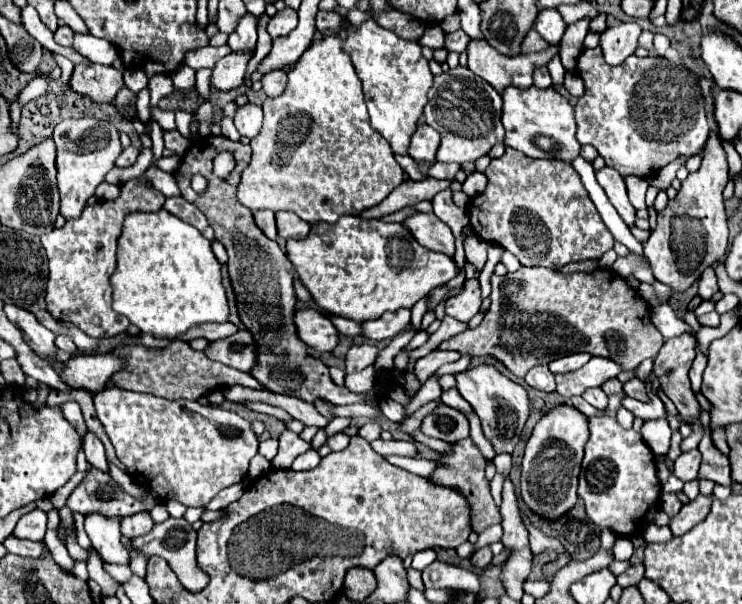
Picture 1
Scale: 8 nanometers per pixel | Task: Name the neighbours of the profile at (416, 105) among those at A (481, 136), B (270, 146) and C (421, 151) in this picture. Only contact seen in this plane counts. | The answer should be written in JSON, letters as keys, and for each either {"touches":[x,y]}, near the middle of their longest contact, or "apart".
{"A":{"touches":[427,94]},"B":{"touches":[361,89]},"C":{"touches":[410,139]}}

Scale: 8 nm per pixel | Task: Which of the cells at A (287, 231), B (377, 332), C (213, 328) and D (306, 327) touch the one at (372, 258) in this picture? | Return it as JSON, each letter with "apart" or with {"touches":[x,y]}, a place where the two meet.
{"A":{"touches":[301,238]},"B":{"touches":[386,312]},"C":"apart","D":{"touches":[321,310]}}

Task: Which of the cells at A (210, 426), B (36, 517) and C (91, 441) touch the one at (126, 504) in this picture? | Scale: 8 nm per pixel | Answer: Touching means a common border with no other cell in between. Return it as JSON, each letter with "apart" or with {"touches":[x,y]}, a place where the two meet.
{"A":{"touches":[155,494]},"B":"apart","C":{"touches":[99,469]}}

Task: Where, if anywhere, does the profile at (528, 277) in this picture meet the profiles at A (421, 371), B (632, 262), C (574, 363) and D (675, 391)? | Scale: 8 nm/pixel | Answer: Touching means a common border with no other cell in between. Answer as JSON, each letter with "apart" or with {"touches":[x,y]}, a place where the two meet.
{"A":{"touches":[449,350]},"B":{"touches":[618,274]},"C":{"touches":[570,354]},"D":{"touches":[660,349]}}

